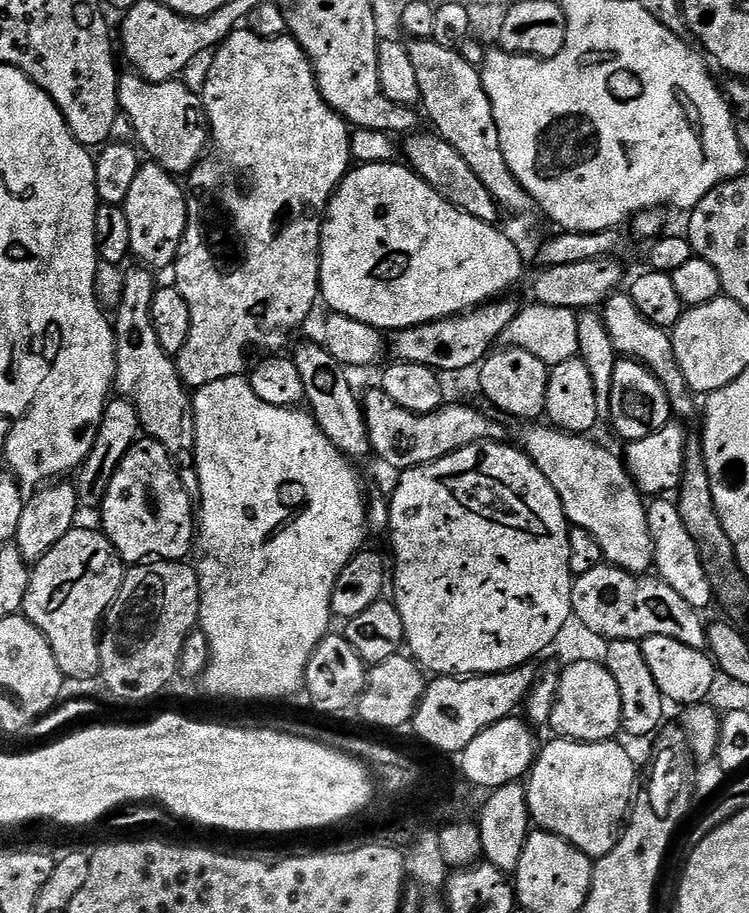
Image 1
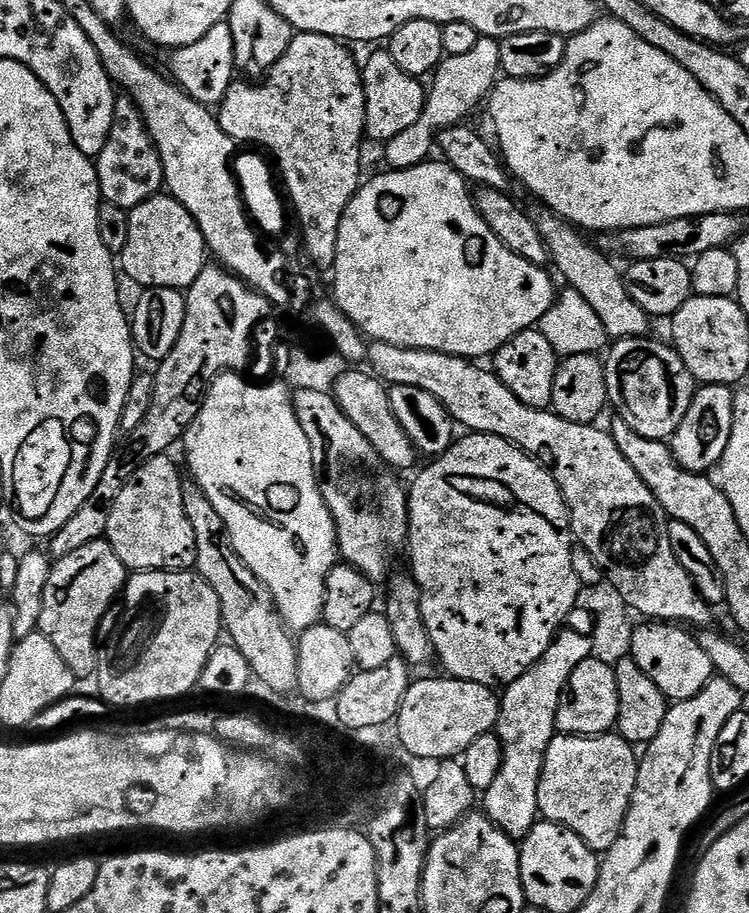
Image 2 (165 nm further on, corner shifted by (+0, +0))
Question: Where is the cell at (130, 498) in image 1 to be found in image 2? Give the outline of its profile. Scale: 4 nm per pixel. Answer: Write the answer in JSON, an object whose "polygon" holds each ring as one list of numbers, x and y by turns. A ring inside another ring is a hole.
{"polygon":[[171,455,155,456,145,462,141,468,122,486,118,498,114,498,114,506,110,510,110,522,106,539,108,545,118,554,125,568,137,572,155,572,167,570,179,572,192,570,196,566,196,543,194,530,190,527,190,518,186,518,186,506,182,506,182,486,184,480,171,460]]}

